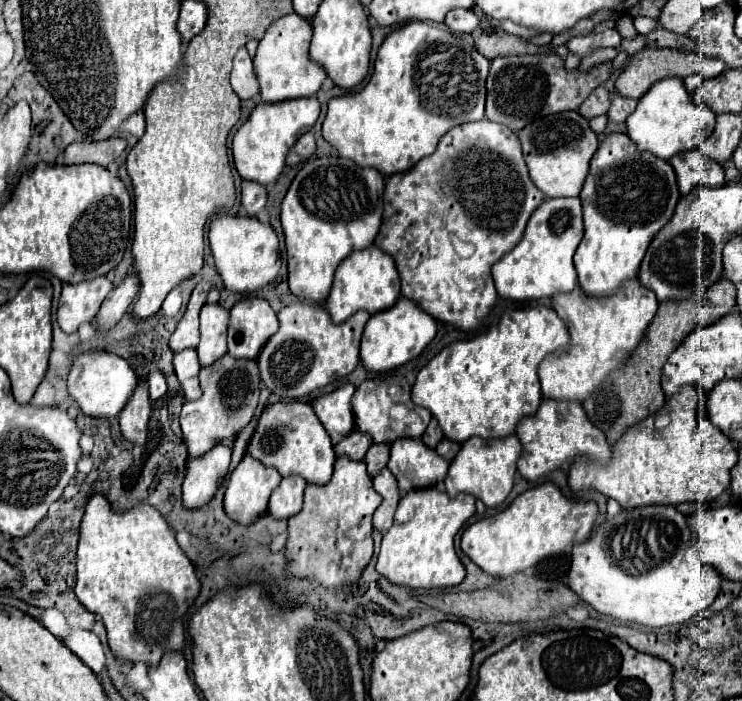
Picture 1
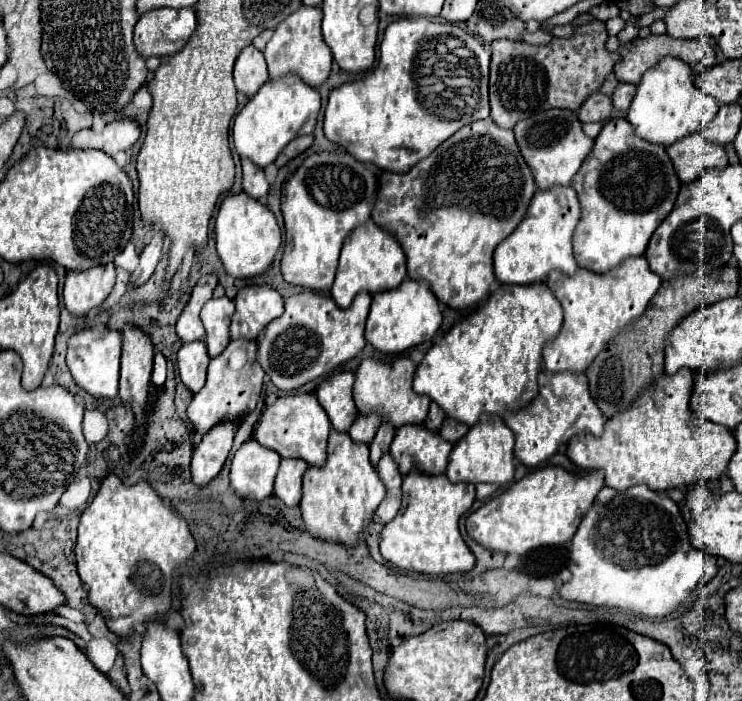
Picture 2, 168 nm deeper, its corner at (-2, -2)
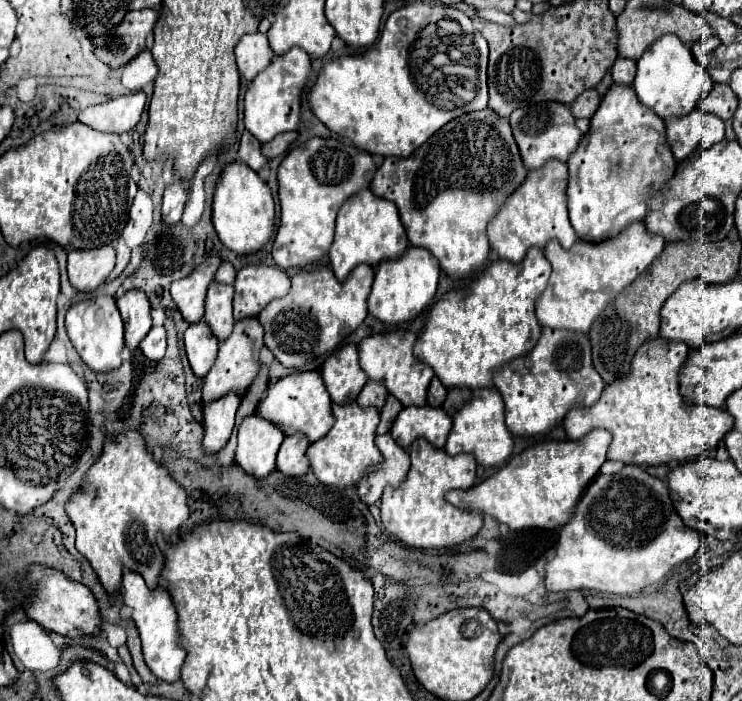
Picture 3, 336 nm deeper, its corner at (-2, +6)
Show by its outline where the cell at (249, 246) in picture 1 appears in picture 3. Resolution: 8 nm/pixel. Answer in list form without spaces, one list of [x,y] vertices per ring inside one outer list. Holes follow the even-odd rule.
[[[231,163],[225,167],[213,199],[213,225],[219,235],[219,241],[237,255],[255,253],[263,249],[263,245],[273,237],[275,201],[271,197],[269,187],[247,165]]]

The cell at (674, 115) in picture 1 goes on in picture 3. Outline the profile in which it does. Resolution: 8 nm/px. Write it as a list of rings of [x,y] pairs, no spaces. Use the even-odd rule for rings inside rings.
[[[663,35],[637,61],[633,89],[641,105],[667,121],[669,117],[687,117],[693,109],[697,109],[699,101],[703,101],[707,93],[711,93],[713,81],[705,67],[699,65],[699,61],[695,59],[689,45],[679,41],[677,35]]]

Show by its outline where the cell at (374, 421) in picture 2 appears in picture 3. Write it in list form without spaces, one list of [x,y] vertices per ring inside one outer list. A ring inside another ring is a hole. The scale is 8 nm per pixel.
[[[369,381],[369,383],[361,389],[361,393],[359,393],[359,397],[357,397],[357,403],[359,403],[359,407],[363,407],[363,409],[375,407],[377,411],[381,411],[383,405],[385,405],[385,399],[387,399],[387,389],[383,389],[383,385],[379,385],[379,383]]]

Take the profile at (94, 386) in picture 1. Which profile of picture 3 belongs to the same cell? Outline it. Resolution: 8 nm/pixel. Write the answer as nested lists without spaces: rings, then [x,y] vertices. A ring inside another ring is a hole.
[[[97,297],[81,301],[67,311],[67,335],[79,353],[81,361],[95,373],[109,373],[121,367],[123,351],[123,321],[113,297]]]

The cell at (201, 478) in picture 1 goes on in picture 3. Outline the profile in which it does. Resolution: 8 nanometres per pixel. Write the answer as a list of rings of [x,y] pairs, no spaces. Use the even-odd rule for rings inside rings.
[[[229,393],[227,397],[221,397],[219,401],[213,401],[211,405],[203,407],[203,451],[213,455],[221,451],[233,431],[235,425],[235,413],[241,403],[241,397],[235,393]]]

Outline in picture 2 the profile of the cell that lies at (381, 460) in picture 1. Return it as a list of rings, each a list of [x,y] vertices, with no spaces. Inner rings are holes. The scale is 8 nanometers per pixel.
[[[383,423],[375,435],[375,439],[371,441],[371,463],[377,465],[379,459],[383,457],[383,453],[389,451],[391,447],[391,441],[393,441],[393,435],[395,435],[395,427],[391,423]]]

